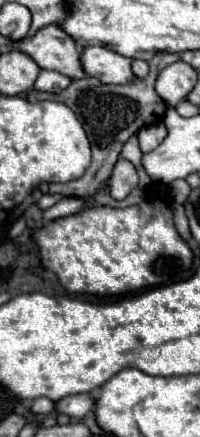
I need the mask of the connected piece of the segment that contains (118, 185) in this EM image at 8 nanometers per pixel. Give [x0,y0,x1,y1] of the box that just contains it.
[110,158,138,200]

